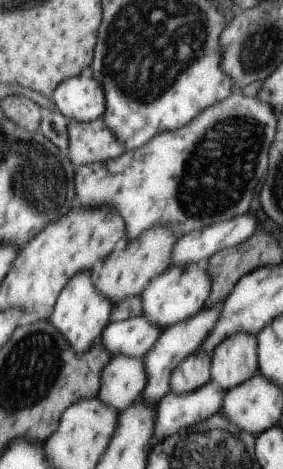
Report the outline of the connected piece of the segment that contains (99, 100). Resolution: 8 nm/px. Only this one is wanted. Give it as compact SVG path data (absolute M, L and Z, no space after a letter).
M90 71L59 85L53 95L53 101L59 111L71 121L90 123L107 113L104 85L96 81Z

